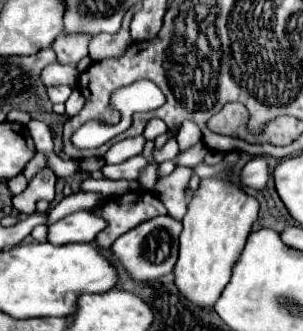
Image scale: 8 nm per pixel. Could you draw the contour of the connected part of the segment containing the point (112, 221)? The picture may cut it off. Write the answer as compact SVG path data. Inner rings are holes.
M133 190L117 198L109 198L105 204L91 208L89 212L105 218L107 228L101 230L95 238L97 248L109 248L121 234L131 228L147 222L155 216L165 216L167 208L159 200L155 192L149 190Z

